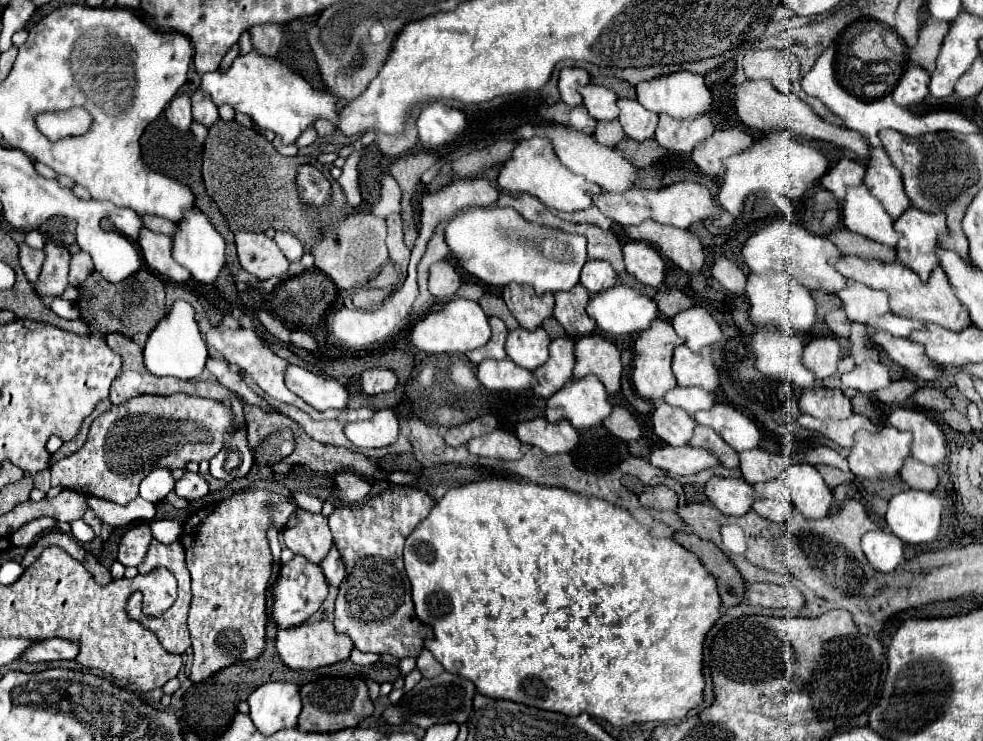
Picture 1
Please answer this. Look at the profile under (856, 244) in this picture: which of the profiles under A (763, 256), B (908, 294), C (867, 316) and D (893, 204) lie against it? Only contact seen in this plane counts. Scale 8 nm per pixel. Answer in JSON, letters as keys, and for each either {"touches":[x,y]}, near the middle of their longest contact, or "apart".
{"A":{"touches":[834,244]},"B":{"touches":[869,258]},"C":"apart","D":"apart"}

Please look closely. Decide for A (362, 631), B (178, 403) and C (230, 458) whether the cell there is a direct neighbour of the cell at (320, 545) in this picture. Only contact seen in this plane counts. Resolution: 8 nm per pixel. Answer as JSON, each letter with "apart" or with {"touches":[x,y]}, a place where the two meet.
{"A":{"touches":[331,531]},"B":"apart","C":"apart"}

